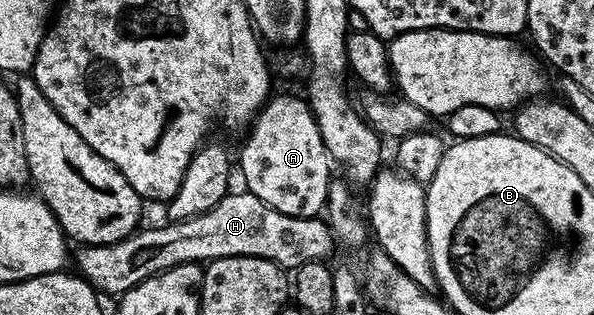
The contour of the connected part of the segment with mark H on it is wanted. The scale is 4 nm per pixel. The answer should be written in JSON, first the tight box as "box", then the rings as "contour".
{"box":[76,189,335,297],"contour":[[[244,189],[238,191],[238,195],[236,193],[225,195],[223,201],[219,201],[210,211],[199,217],[165,221],[162,227],[149,227],[146,231],[138,229],[126,239],[119,240],[118,243],[94,247],[78,246],[76,248],[78,250],[76,274],[87,280],[93,286],[94,291],[102,296],[120,297],[135,285],[147,281],[147,277],[155,277],[175,265],[184,263],[204,264],[206,261],[223,257],[259,257],[278,263],[282,269],[296,269],[305,263],[315,263],[330,258],[328,255],[332,253],[333,247],[335,248],[335,240],[324,218],[291,217],[287,213],[279,213],[279,209],[271,209],[271,205],[259,201],[259,197],[255,197],[250,191]]]}

